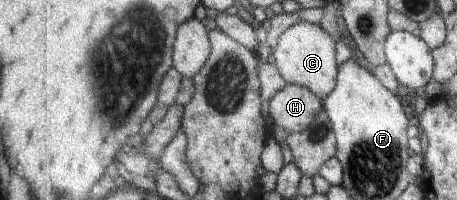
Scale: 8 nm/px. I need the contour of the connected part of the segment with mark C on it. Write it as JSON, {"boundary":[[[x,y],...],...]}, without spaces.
{"boundary":[[[301,21],[287,28],[278,38],[272,49],[274,64],[279,68],[285,83],[305,86],[324,100],[338,82],[340,66],[337,63],[335,42],[320,24]]]}

